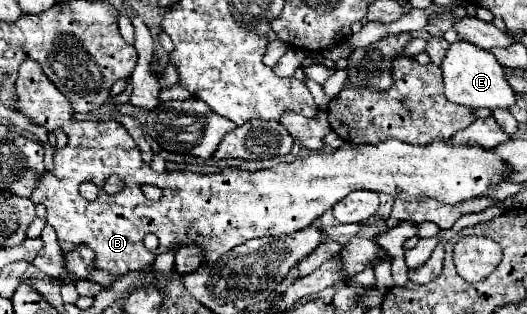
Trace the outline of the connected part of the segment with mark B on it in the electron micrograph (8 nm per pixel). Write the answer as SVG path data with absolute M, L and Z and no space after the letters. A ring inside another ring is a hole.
M27 58L21 64L19 78L17 78L17 96L19 96L19 110L31 116L37 124L45 126L49 132L55 128L65 130L69 136L67 146L61 152L55 152L55 166L53 172L45 172L33 194L43 194L43 202L47 206L47 222L55 228L59 246L63 254L70 252L79 244L89 244L95 252L95 268L105 270L109 274L125 274L129 270L145 270L151 266L153 254L143 250L143 236L147 232L157 234L159 250L163 252L177 252L189 242L195 242L203 250L203 262L211 264L227 250L261 236L287 236L297 230L307 228L313 220L317 220L329 208L333 208L343 196L353 190L375 190L385 192L391 196L399 196L405 200L417 200L421 196L435 198L443 204L459 204L473 196L485 196L489 184L497 184L503 180L505 164L499 156L477 148L477 146L461 146L453 148L447 142L433 142L427 146L409 146L399 140L385 140L379 146L365 144L343 144L335 154L311 154L299 156L293 162L283 162L269 170L239 170L239 168L223 168L215 174L199 174L199 172L185 172L185 170L167 170L163 174L151 170L147 162L143 162L141 152L129 132L115 120L107 122L75 122L73 110L69 100L53 86L53 82L41 70L37 60ZM109 176L119 176L123 180L121 192L109 196L103 186ZM81 182L93 182L99 188L99 198L89 202L79 194ZM143 184L153 184L163 190L163 198L157 202L147 200L141 194Z

